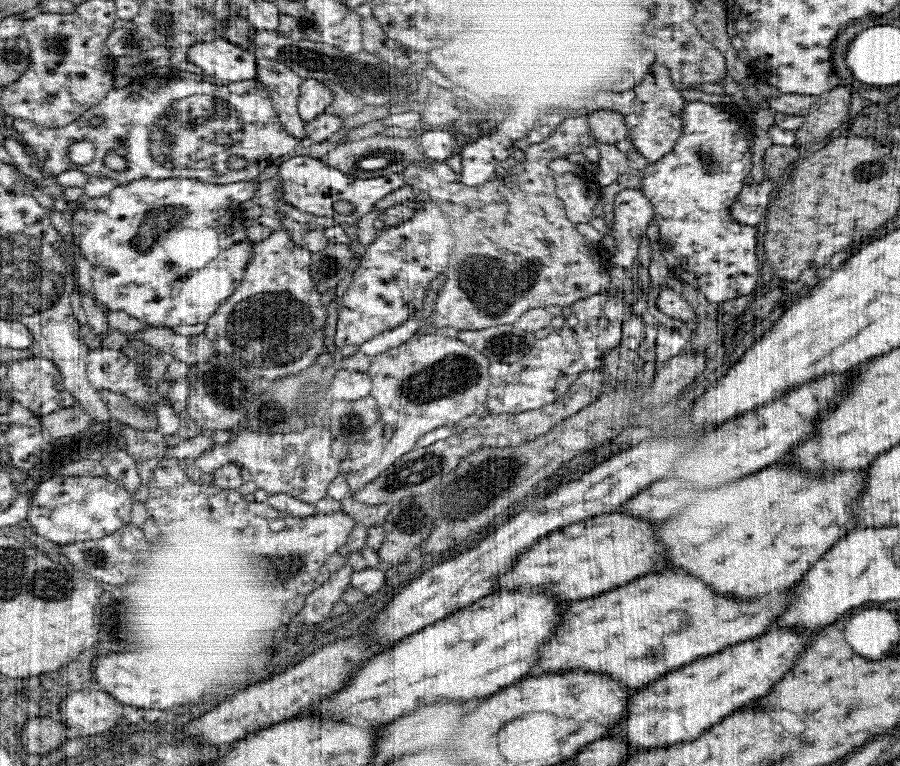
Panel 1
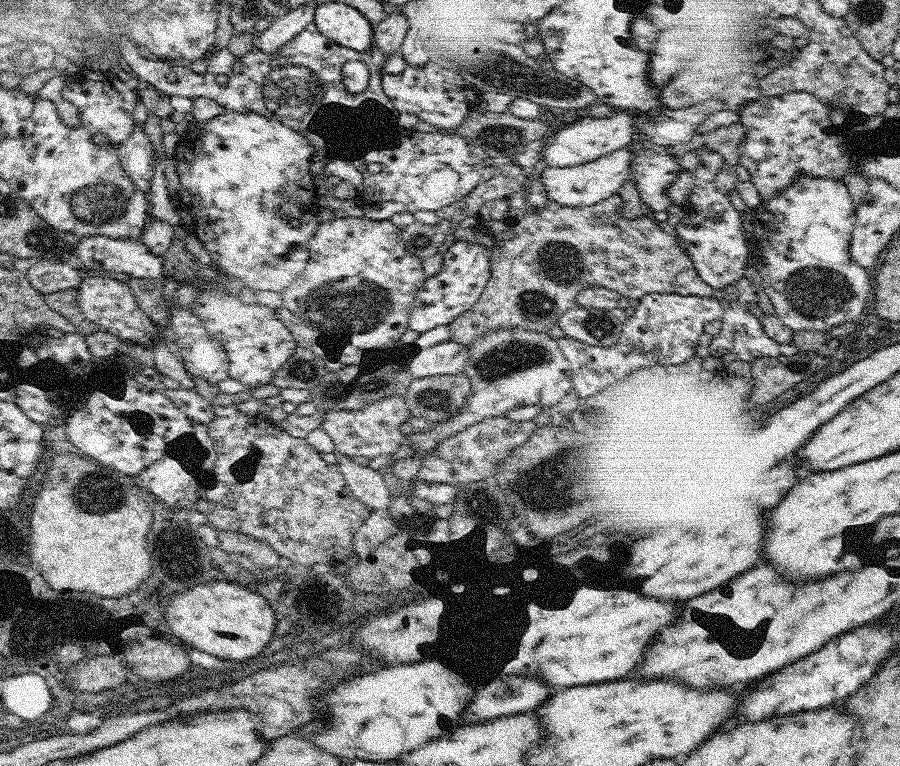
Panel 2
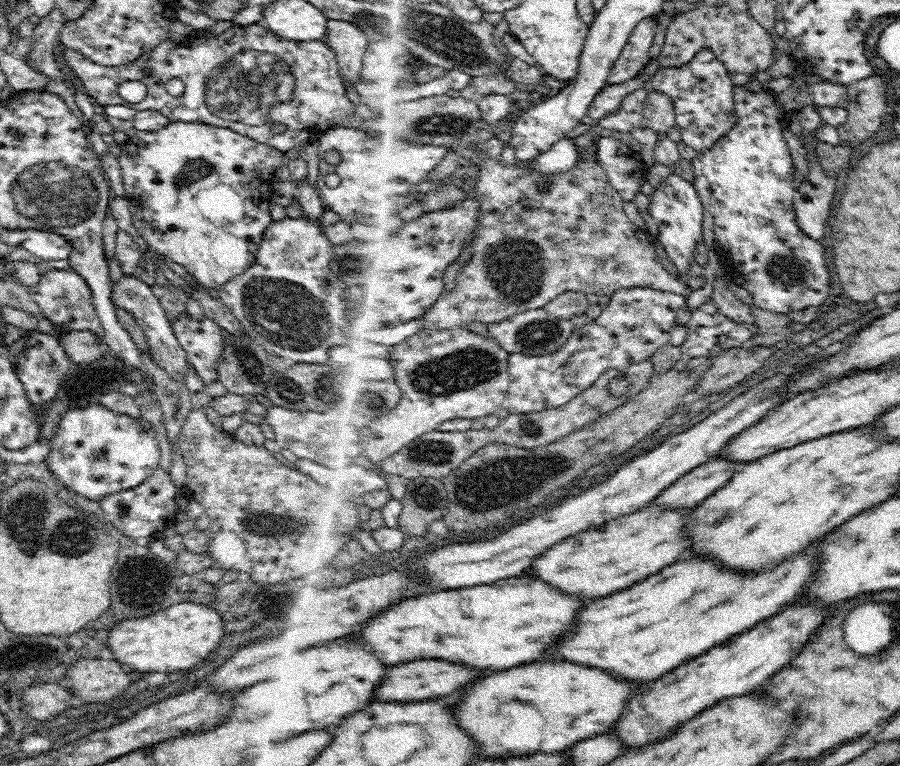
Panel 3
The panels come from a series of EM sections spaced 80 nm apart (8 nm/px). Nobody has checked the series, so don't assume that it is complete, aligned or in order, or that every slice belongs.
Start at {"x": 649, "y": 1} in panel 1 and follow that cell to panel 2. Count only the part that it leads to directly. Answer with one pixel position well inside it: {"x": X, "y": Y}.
{"x": 834, "y": 67}

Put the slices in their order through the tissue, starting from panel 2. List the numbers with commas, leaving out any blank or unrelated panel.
2, 3, 1

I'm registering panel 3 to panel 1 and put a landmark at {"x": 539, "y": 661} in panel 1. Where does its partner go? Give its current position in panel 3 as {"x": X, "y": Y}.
{"x": 528, "y": 654}

